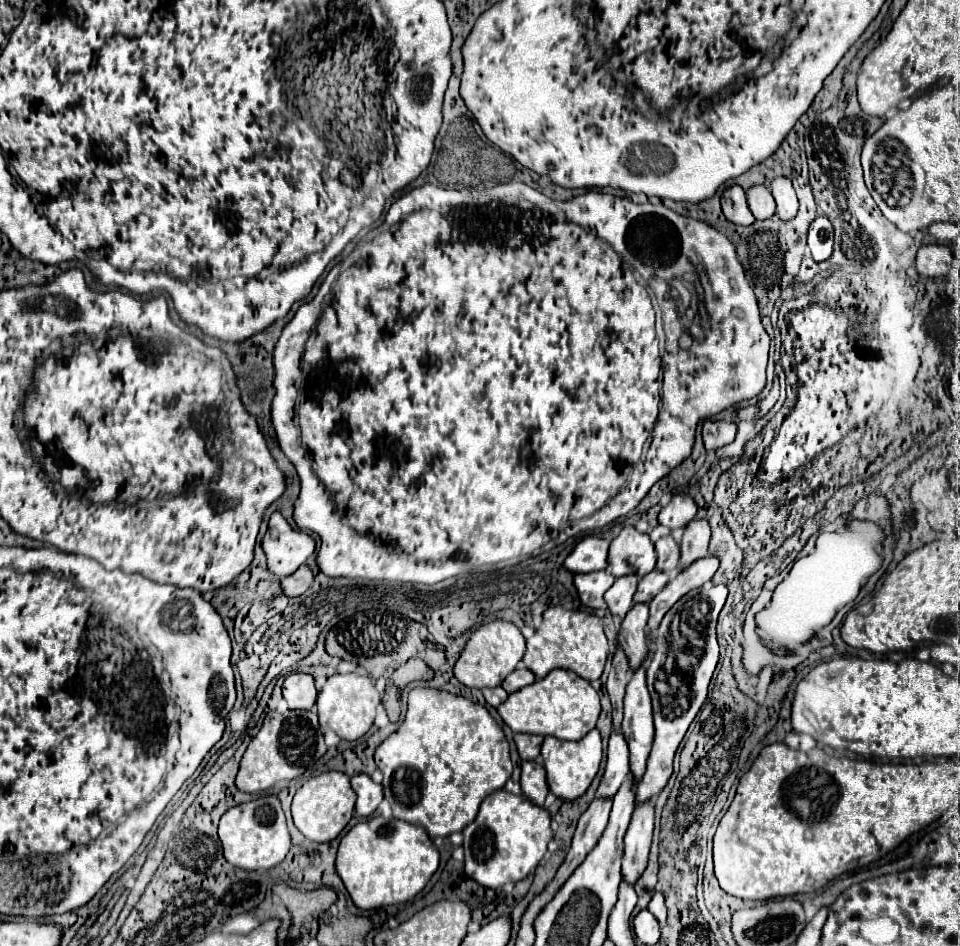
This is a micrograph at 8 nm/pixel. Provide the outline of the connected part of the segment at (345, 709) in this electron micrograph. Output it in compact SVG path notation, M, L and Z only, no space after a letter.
M334 674L320 690L316 704L318 704L318 720L322 728L334 730L344 740L356 740L370 730L376 716L376 708L380 704L380 694L374 688L374 682L370 676Z

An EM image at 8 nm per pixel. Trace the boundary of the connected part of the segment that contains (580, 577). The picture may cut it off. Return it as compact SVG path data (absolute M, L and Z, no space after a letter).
M608 570L588 572L588 574L574 574L574 586L578 590L580 602L588 608L606 608L604 592L614 584L614 576Z

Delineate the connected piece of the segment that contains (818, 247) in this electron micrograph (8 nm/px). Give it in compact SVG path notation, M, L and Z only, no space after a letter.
M818 216L808 230L808 248L816 262L824 262L832 254L832 224L826 216Z

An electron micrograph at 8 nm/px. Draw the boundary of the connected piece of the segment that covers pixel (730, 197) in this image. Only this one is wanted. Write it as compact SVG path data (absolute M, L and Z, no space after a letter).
M730 186L724 190L722 210L724 210L724 216L734 224L748 226L754 222L754 216L746 204L746 192L740 186Z

